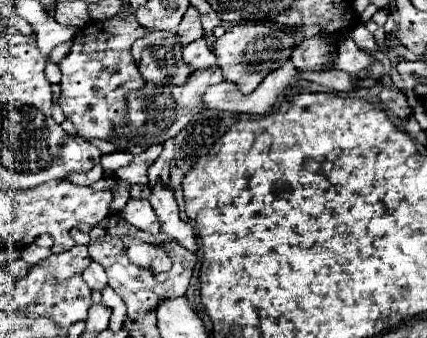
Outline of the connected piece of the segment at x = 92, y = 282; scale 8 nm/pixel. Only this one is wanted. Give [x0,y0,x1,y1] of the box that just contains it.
[82,262,108,290]

